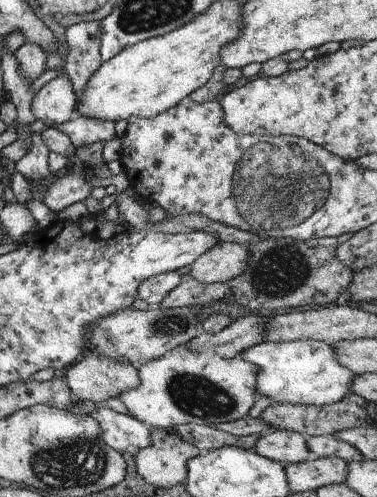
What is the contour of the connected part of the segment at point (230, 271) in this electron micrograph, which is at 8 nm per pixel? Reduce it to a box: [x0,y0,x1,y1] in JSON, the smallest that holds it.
[189,241,247,284]

